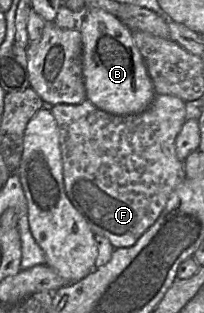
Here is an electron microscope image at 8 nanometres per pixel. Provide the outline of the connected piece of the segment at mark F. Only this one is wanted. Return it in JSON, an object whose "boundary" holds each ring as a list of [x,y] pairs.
{"boundary":[[[156,94],[150,106],[141,113],[113,115],[95,107],[85,100],[80,104],[58,104],[51,109],[58,126],[58,137],[62,157],[63,181],[67,197],[72,205],[84,216],[94,235],[106,237],[114,249],[130,247],[157,220],[175,188],[185,179],[184,164],[176,156],[176,138],[186,121],[185,102],[170,95]]]}

